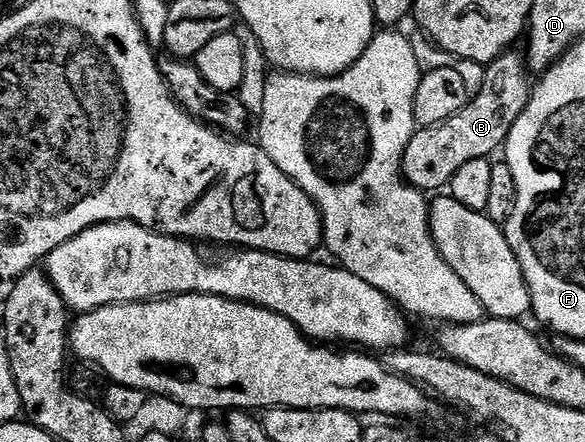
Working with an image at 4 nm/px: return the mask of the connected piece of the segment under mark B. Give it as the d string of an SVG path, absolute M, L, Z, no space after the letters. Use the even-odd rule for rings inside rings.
M504 52L486 66L484 87L443 125L415 128L402 156L402 175L407 185L427 195L437 194L449 186L460 167L472 163L472 159L493 158L493 153L505 146L516 119L528 107L532 92L526 58L521 52L514 52Z

